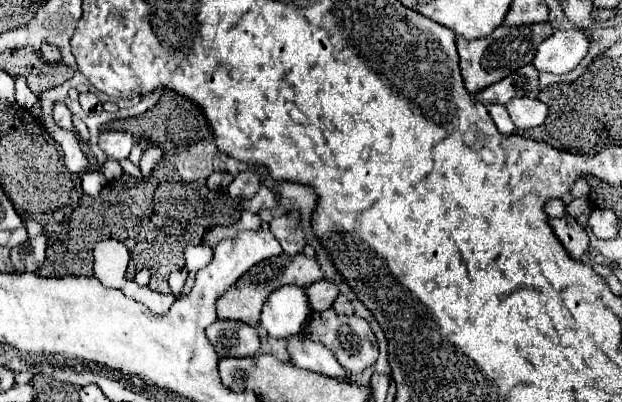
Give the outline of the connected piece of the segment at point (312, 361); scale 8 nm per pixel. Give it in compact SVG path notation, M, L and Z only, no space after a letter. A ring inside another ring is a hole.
M293 336L293 338L287 338L287 342L289 342L287 348L289 348L291 360L295 366L331 376L341 382L351 382L351 374L337 362L333 352L329 352L325 346L313 340L305 340L305 336Z

